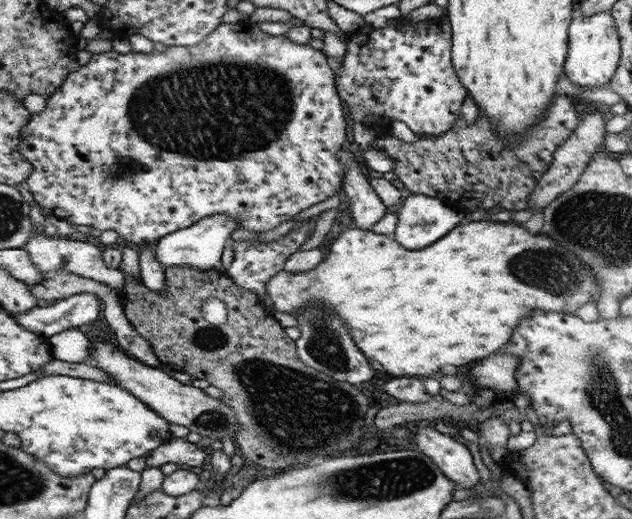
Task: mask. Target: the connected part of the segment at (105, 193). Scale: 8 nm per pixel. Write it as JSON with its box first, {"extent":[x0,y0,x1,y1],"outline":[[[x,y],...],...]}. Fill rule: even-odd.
{"extent":[19,20,350,248],"outline":[[[250,20],[224,22],[224,25],[220,25],[204,41],[193,46],[167,46],[166,51],[154,49],[150,53],[131,51],[120,54],[112,49],[92,54],[88,63],[75,67],[74,71],[66,76],[58,91],[47,97],[43,112],[32,114],[32,120],[23,129],[19,151],[33,165],[33,172],[26,184],[35,202],[44,210],[71,224],[89,225],[100,231],[112,229],[124,241],[137,248],[152,245],[156,239],[160,240],[169,233],[186,229],[216,213],[233,215],[233,218],[239,221],[239,227],[246,231],[264,233],[278,227],[284,221],[294,219],[300,211],[316,203],[322,203],[336,191],[340,191],[342,185],[340,151],[345,148],[346,127],[350,126],[344,121],[342,100],[339,93],[336,93],[334,71],[320,51],[316,51],[309,44],[294,43],[285,35],[274,36],[264,33],[264,30]]]}

